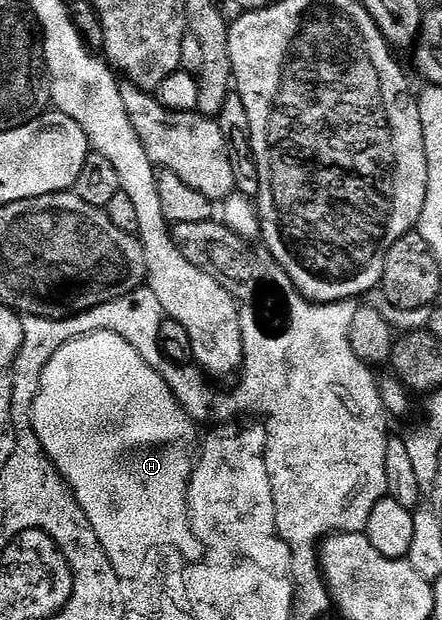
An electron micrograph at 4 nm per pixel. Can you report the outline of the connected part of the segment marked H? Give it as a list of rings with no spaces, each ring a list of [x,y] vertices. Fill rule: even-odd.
[[[96,332],[75,337],[72,341],[65,343],[56,354],[48,359],[42,372],[38,374],[38,379],[39,390],[36,391],[35,402],[31,405],[31,425],[35,428],[34,440],[47,453],[47,457],[67,484],[79,489],[79,501],[83,501],[83,505],[87,505],[85,513],[91,513],[91,517],[95,520],[93,528],[108,559],[119,565],[134,563],[137,559],[141,559],[141,554],[146,549],[151,549],[151,545],[179,545],[179,549],[183,549],[183,553],[191,553],[191,557],[196,557],[195,553],[199,553],[199,545],[188,536],[184,521],[192,430],[187,429],[187,421],[183,421],[183,409],[179,406],[178,400],[173,393],[167,393],[166,381],[162,375],[154,370],[127,341],[117,339],[112,333]]]

